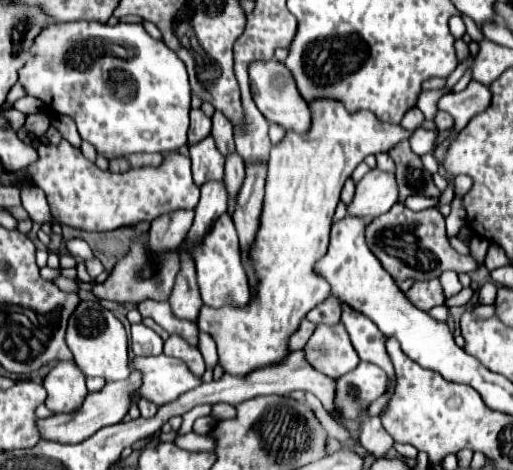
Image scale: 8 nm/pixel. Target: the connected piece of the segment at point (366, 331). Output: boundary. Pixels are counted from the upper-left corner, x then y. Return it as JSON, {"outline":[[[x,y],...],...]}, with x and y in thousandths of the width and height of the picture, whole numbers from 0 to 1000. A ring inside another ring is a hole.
{"outline":[[[665,651],[665,660],[669,660],[665,685],[669,685],[700,762],[712,770],[735,774],[739,783],[750,787],[754,804],[766,809],[770,804],[766,774],[750,745],[754,715],[747,715],[747,706],[739,706],[739,698],[715,672],[708,672],[704,664],[692,664],[684,651]]]}

